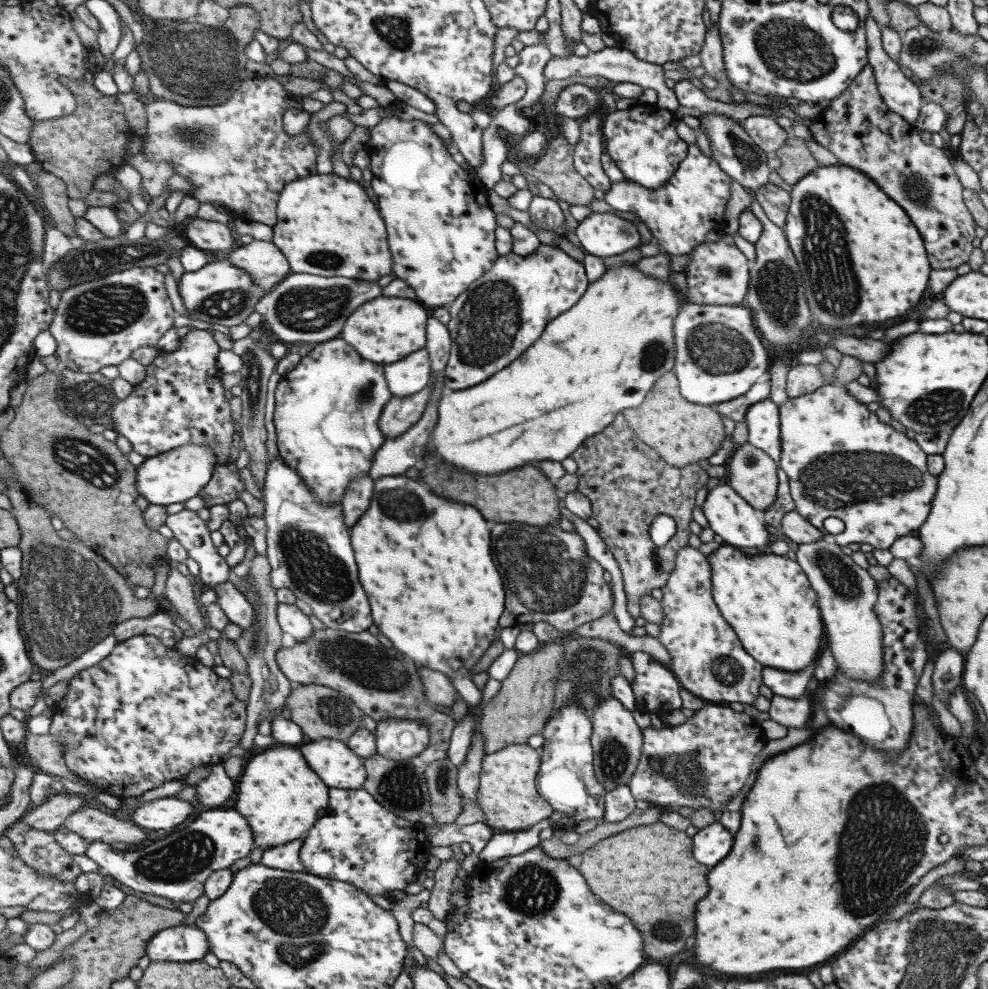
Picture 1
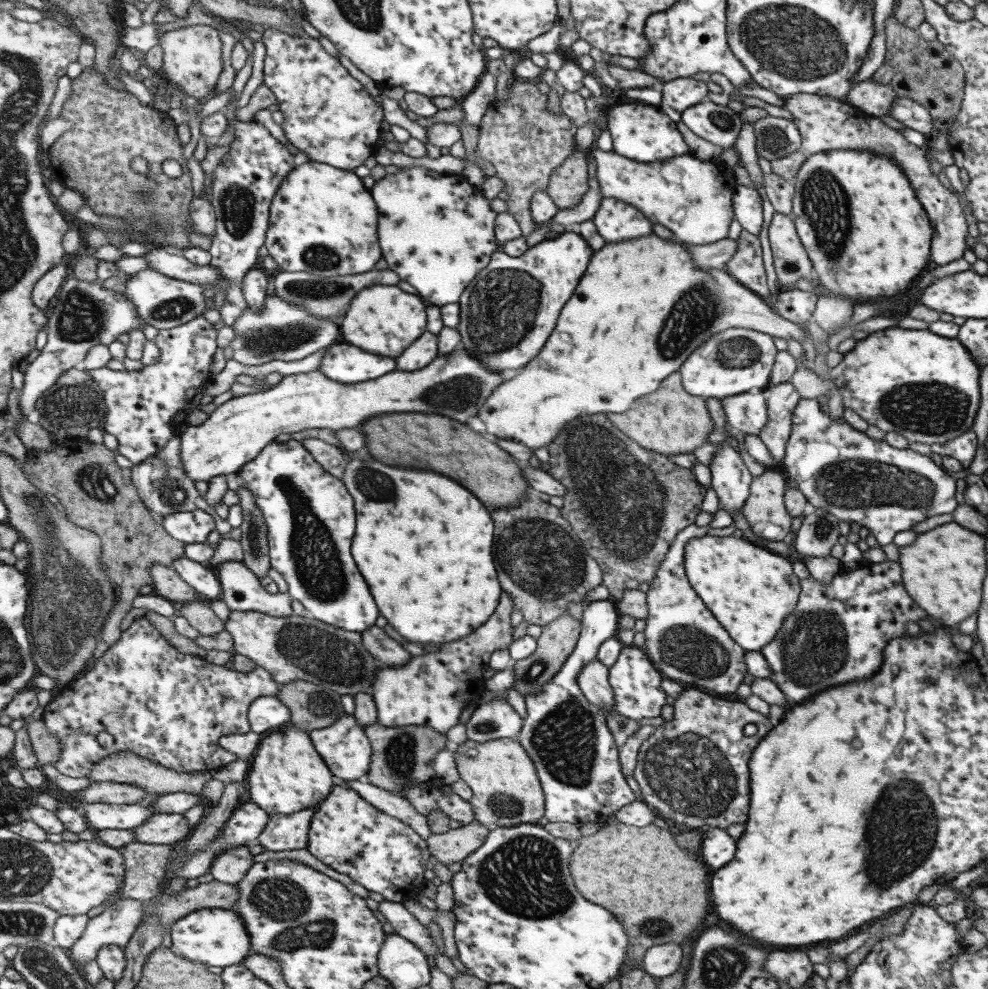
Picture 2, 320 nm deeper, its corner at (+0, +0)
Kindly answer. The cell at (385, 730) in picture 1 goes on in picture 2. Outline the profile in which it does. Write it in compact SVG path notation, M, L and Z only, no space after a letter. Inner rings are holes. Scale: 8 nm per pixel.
M501 591L492 615L467 636L451 642L441 643L437 651L424 651L419 656L410 655L409 660L401 666L381 665L376 670L370 695L376 707L376 721L384 727L426 726L432 728L436 733L445 735L449 728L457 724L457 718L461 714L465 703L471 700L471 696L479 688L481 680L485 680L483 672L488 669L490 654L494 650L507 649L512 643L509 614L512 612L513 605L509 593Z

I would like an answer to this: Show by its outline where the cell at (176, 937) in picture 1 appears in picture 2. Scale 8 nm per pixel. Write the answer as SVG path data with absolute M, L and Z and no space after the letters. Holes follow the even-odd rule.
M199 908L179 918L171 928L170 950L177 955L207 967L219 967L221 969L241 964L241 961L249 953L249 936L245 932L245 924L241 924L241 918L230 910L221 908Z

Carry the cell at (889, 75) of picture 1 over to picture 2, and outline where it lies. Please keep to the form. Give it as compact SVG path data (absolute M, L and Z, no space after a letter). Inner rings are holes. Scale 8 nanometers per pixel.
M873 78L855 83L847 92L845 99L853 107L871 116L886 114L895 96L890 84L873 83Z

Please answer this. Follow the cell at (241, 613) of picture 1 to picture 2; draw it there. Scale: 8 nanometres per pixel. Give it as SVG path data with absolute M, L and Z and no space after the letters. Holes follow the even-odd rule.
M184 556L173 560L170 568L199 594L211 601L220 598L221 587L212 568L191 562Z

